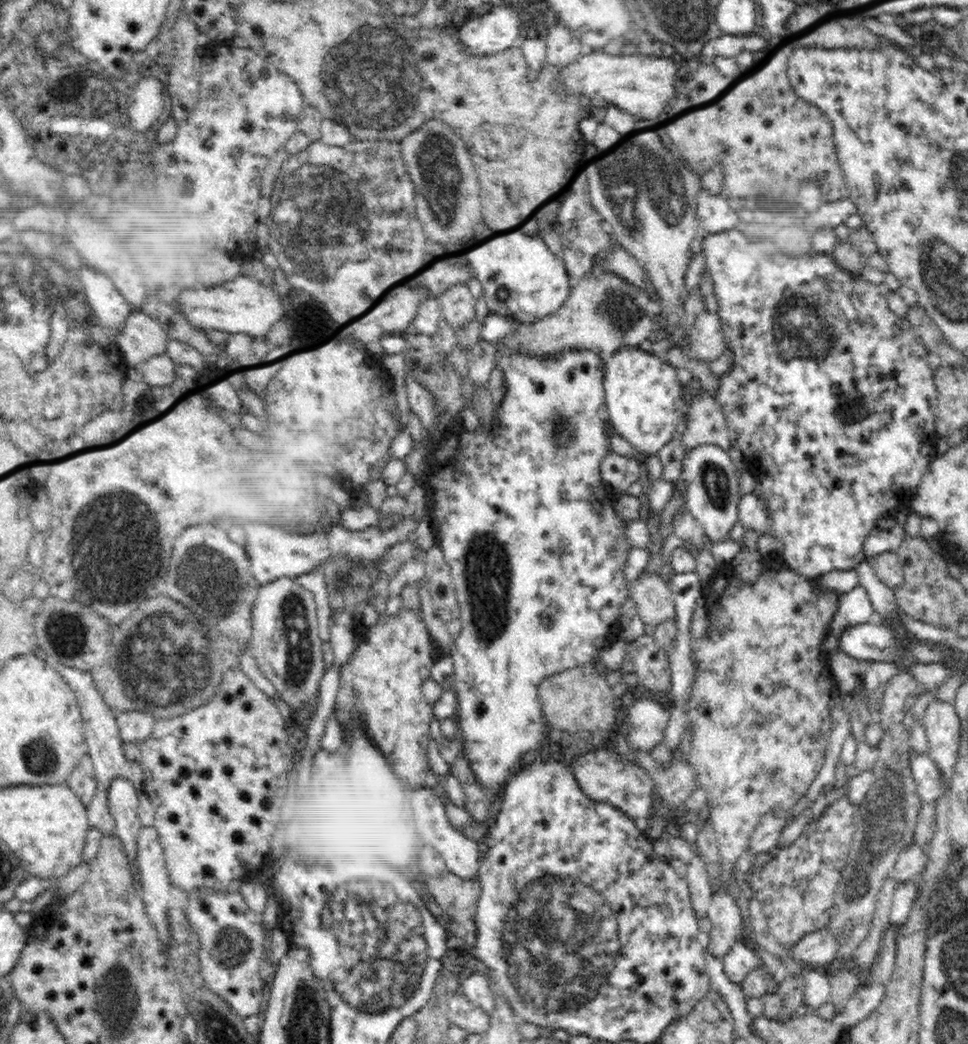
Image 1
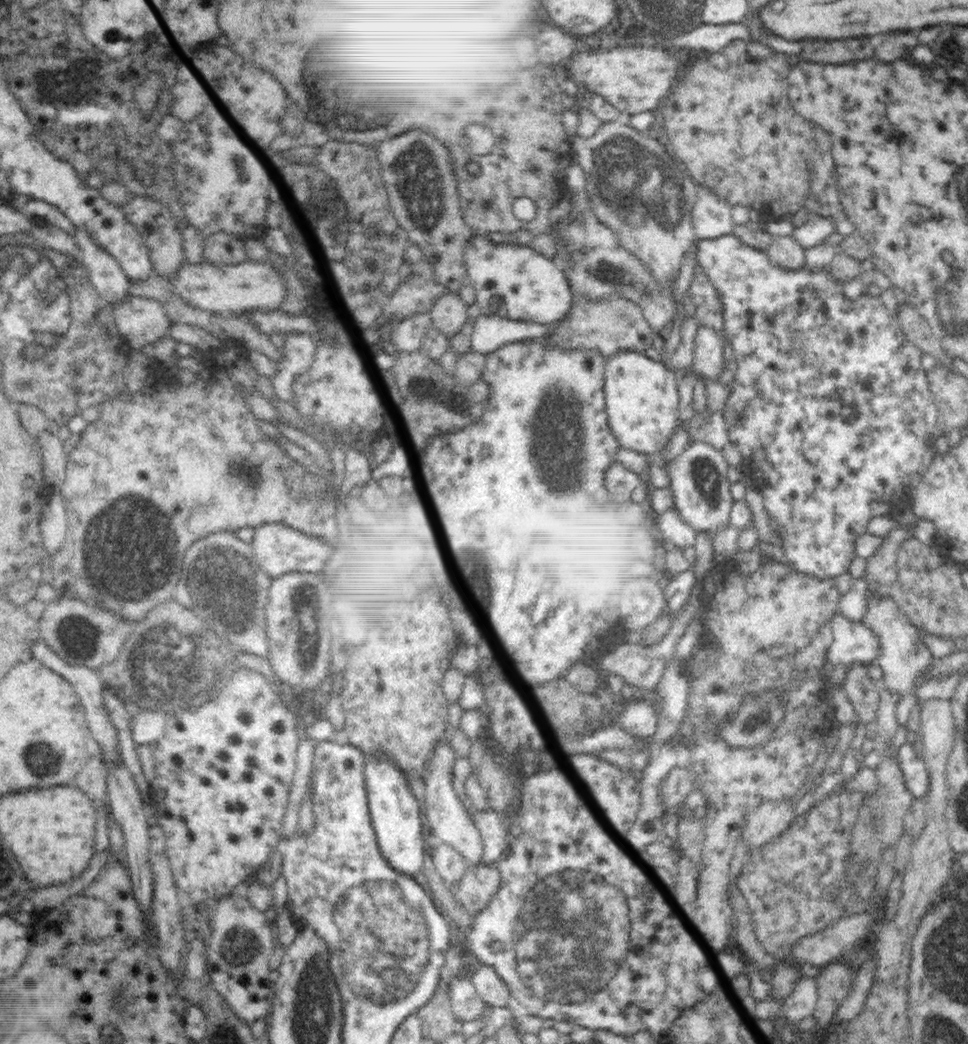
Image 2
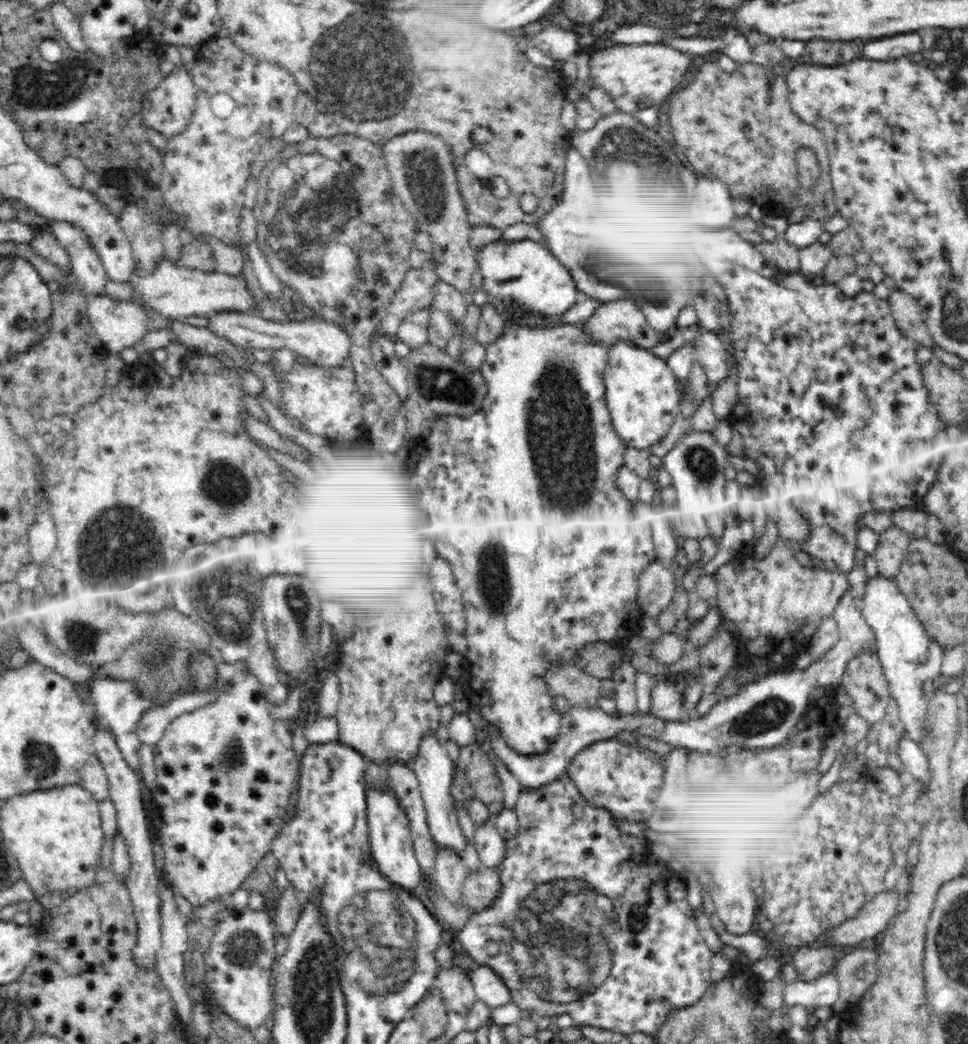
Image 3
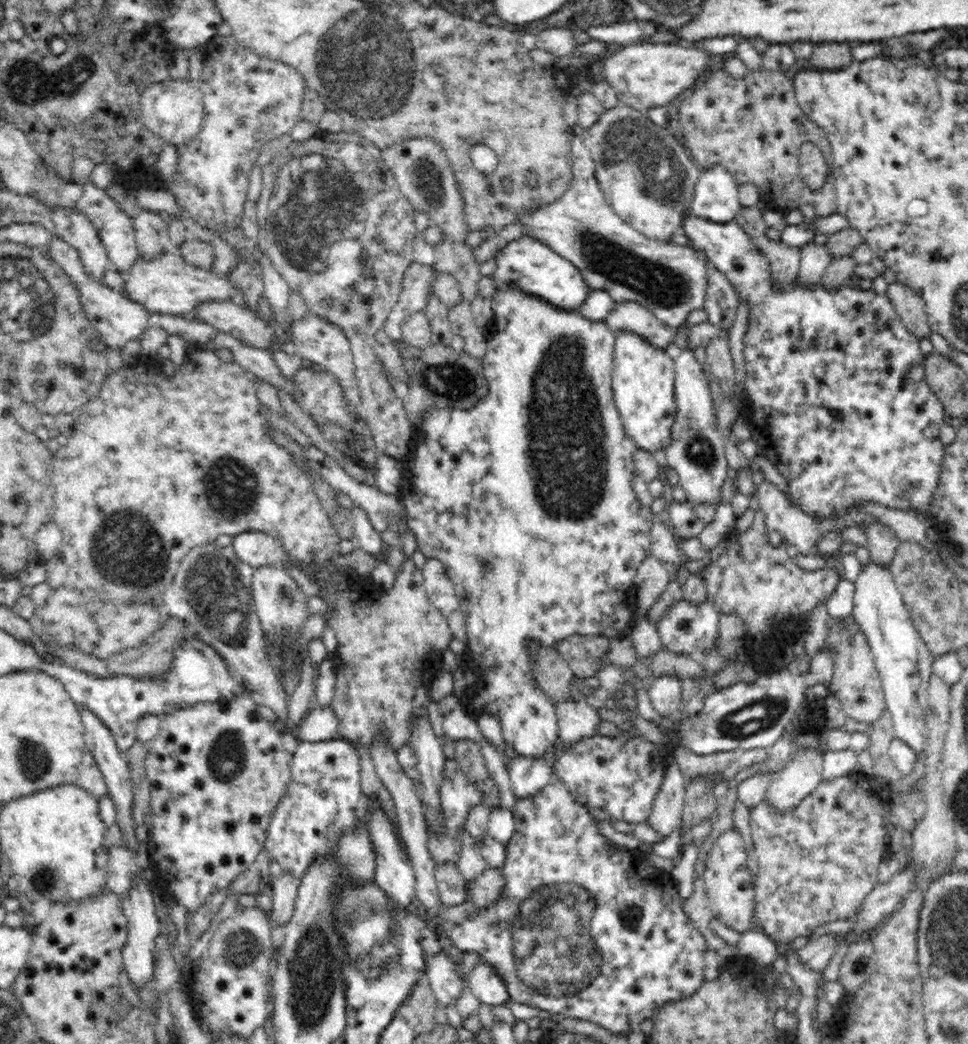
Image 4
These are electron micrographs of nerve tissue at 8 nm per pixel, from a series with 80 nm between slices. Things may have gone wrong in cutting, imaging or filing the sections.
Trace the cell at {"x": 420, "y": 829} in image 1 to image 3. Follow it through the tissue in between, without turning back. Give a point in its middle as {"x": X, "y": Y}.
{"x": 434, "y": 769}

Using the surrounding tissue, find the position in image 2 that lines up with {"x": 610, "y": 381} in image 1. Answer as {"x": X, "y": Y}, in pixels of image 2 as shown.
{"x": 608, "y": 389}

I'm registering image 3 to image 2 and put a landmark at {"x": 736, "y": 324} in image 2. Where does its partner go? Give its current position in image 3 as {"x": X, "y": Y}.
{"x": 736, "y": 322}

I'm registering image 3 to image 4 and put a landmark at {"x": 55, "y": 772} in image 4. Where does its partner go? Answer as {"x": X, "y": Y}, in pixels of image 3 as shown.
{"x": 60, "y": 771}

